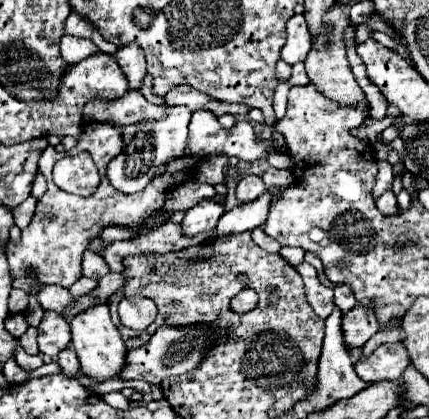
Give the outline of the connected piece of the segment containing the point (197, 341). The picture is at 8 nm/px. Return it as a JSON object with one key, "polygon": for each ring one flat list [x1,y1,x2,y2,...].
{"polygon":[[200,323,200,325,186,325,186,327,158,327,158,331,150,337,150,341,142,347,131,349,126,354,126,364,119,377,124,381,142,380,150,385,160,385,166,377,182,375,188,371,194,371,204,355,218,343,224,341,226,329,210,325,210,323]]}

